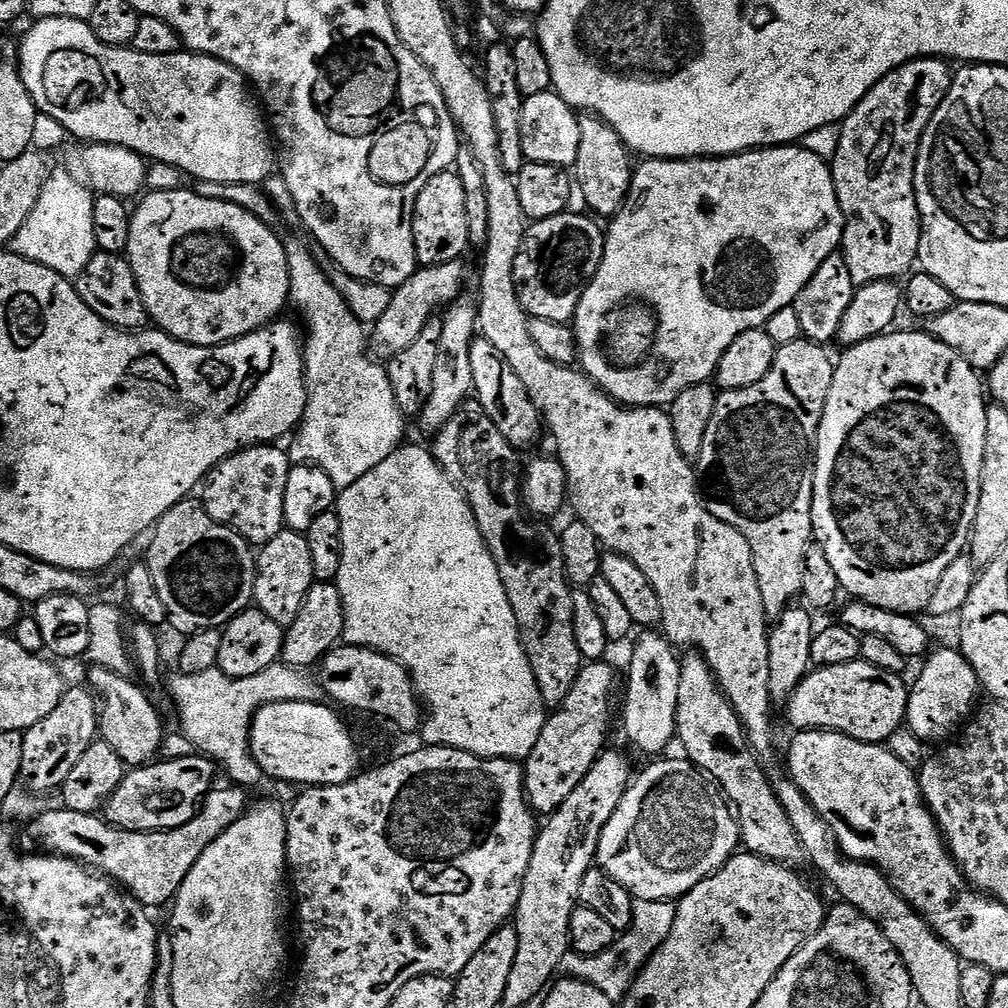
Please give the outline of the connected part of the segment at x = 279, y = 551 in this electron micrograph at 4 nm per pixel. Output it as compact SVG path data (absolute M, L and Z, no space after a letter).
M285 530L270 538L259 549L256 558L256 581L254 582L254 604L266 618L274 618L278 626L287 630L298 618L302 602L316 580L314 558L310 558L310 546L303 532Z

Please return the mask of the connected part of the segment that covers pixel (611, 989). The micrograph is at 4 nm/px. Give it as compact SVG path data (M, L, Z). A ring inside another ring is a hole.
M635 900L632 904L631 926L619 940L613 941L612 945L598 955L584 957L570 950L563 956L559 971L571 979L586 981L618 1002L623 999L637 973L648 963L649 957L668 936L675 916L676 907L671 901Z

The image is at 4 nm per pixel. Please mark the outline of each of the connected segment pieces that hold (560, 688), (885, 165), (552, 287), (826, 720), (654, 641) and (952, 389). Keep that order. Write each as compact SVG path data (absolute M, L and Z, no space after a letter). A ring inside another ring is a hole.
M475 398L465 400L464 405L446 422L446 426L442 426L442 430L435 433L433 440L436 441L430 444L432 455L440 463L440 469L452 479L468 499L474 522L494 558L494 566L498 566L502 586L506 586L506 598L510 598L514 618L518 618L520 641L526 650L530 670L534 670L534 682L538 682L538 690L542 694L545 705L558 706L566 698L570 686L574 686L574 678L578 678L582 657L578 650L578 642L574 642L573 591L570 589L568 579L564 577L562 546L557 529L547 528L544 525L547 523L530 518L522 503L521 453L513 444L506 442L506 438L502 438L498 426L490 422L479 400Z
M939 58L912 60L904 64L879 80L840 124L838 150L830 161L830 167L834 190L844 215L842 255L853 285L879 280L895 281L917 263L920 254L920 211L916 201L916 159L918 150L926 140L926 126L930 126L930 118L934 118L952 85L954 72L948 68L951 67Z
M569 210L554 218L533 220L524 229L524 241L514 258L512 281L518 302L529 317L568 324L575 316L584 288L602 262L606 235L605 229L599 228L591 215L583 215Z
M865 660L842 666L816 666L788 697L788 720L796 730L841 732L858 742L887 745L908 719L909 685L899 672L870 666Z
M644 630L635 637L632 657L628 660L628 689L624 692L624 736L648 758L656 758L676 734L678 678L681 657L660 630Z
M889 330L883 336L875 336L861 344L854 344L843 349L844 357L839 361L835 361L832 370L832 381L830 382L830 390L826 398L826 406L822 414L822 422L818 426L818 434L814 445L814 467L812 469L812 535L815 543L822 546L822 550L826 550L826 558L830 561L830 566L834 570L834 574L838 574L838 582L841 589L849 597L857 600L865 600L867 604L878 606L882 610L890 610L891 612L907 612L909 614L923 613L928 605L930 598L938 582L942 578L942 574L946 574L946 566L950 566L950 562L954 562L954 558L958 558L965 551L966 545L970 540L972 523L976 517L978 510L978 498L980 497L980 483L982 482L982 462L984 461L984 451L986 450L986 388L982 383L982 376L977 369L970 366L970 362L966 362L966 358L962 358L959 352L950 350L950 346L946 346L942 342L938 342L933 336L928 335L927 331L920 332L896 332L897 330Z

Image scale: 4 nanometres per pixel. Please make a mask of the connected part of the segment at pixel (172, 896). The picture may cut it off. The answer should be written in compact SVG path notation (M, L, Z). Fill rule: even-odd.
M213 787L205 796L204 803L196 809L190 822L177 828L165 828L163 832L122 830L91 812L71 812L63 806L53 807L25 827L28 829L24 832L23 847L32 850L35 844L41 844L45 853L69 856L71 860L79 860L86 867L115 880L145 906L167 905L175 901L186 874L190 874L194 862L202 858L206 846L213 844L249 807L249 793L245 789L220 787Z

